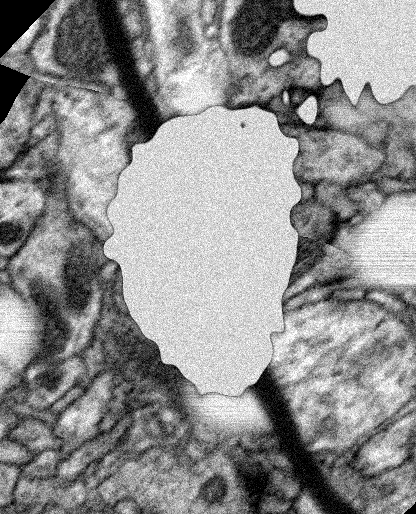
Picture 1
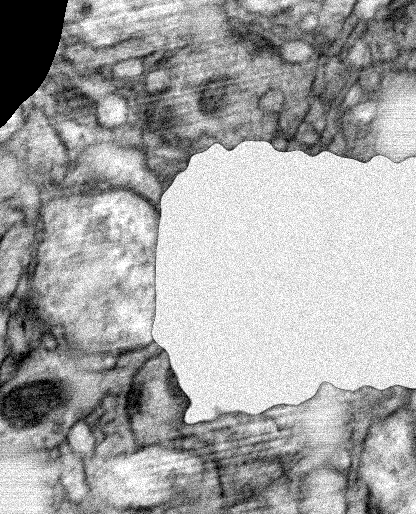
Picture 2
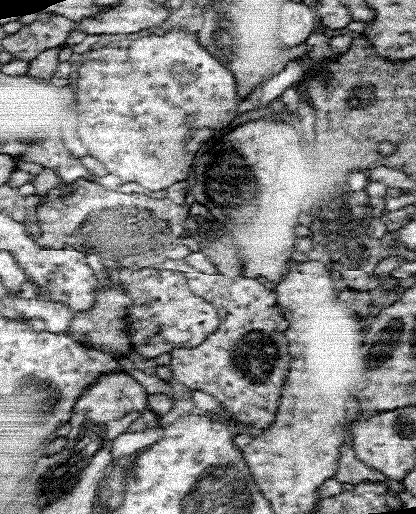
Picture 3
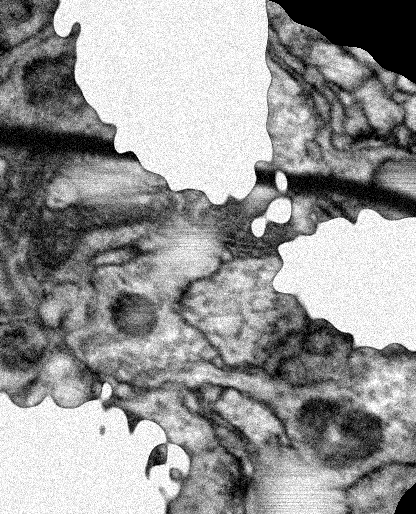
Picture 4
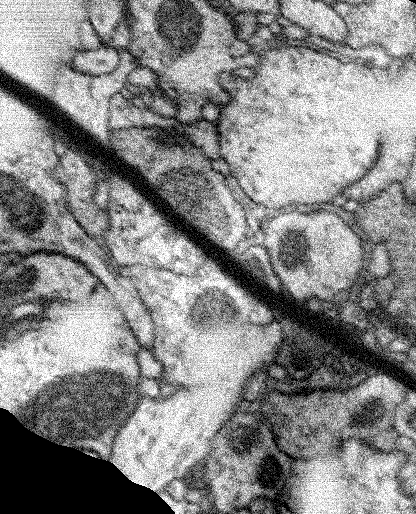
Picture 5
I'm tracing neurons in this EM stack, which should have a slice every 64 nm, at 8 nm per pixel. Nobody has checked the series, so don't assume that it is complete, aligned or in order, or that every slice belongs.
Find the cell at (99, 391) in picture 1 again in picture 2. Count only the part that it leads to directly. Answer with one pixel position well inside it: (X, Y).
(363, 113)

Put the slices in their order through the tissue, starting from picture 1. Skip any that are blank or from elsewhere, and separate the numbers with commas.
1, 3, 2, 5, 4

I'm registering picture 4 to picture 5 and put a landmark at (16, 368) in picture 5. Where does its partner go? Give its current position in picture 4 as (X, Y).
(201, 503)

